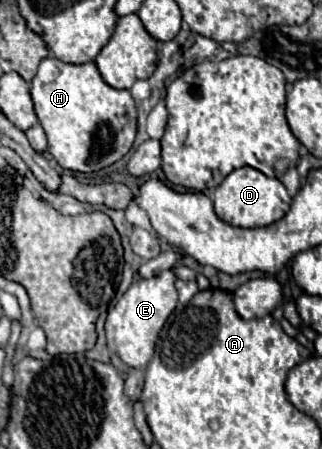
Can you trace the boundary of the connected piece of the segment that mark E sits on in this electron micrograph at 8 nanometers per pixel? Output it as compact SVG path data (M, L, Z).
M167 269L151 279L143 279L133 283L127 293L109 309L105 331L109 345L117 351L117 355L129 365L137 369L145 369L145 365L153 357L153 347L163 329L167 317L173 313L177 305L177 289L175 289L175 271Z

